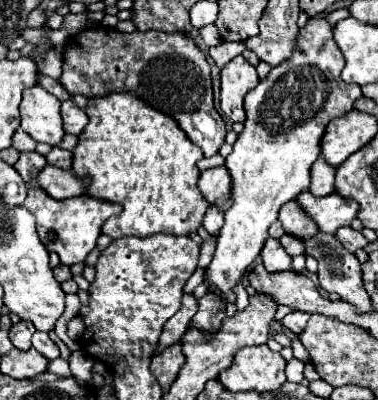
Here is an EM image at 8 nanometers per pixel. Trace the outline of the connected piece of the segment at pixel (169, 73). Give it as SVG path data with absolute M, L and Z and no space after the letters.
M87 26L67 38L59 82L65 84L69 94L87 98L133 90L141 100L175 118L189 140L203 148L207 158L217 154L225 142L227 128L213 106L209 62L195 42L183 34L163 34L155 30L123 34L115 28Z

